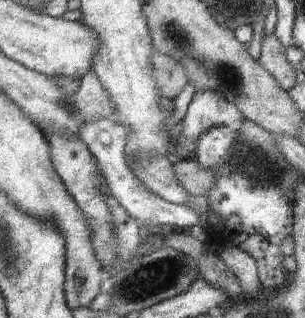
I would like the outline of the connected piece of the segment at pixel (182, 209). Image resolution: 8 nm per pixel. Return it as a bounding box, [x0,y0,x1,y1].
[79,120,199,232]

